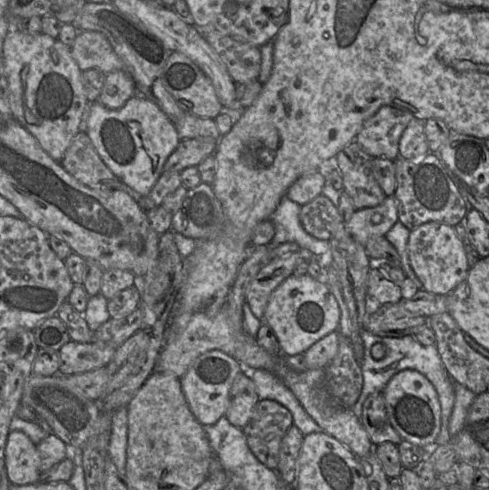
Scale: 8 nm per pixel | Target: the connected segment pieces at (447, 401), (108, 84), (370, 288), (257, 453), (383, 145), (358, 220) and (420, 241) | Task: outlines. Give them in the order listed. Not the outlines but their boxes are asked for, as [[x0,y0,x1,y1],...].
[[351,328,455,445],[98,70,137,110],[367,267,402,315],[241,400,292,470],[354,106,414,161],[348,196,397,247],[407,222,470,295]]

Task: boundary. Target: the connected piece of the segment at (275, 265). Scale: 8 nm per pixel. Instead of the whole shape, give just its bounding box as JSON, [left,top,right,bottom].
[246,251,312,323]

